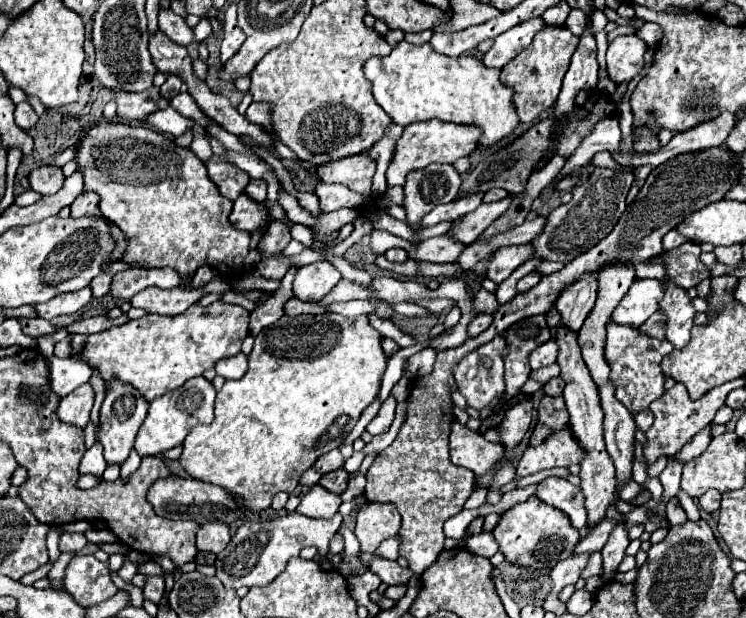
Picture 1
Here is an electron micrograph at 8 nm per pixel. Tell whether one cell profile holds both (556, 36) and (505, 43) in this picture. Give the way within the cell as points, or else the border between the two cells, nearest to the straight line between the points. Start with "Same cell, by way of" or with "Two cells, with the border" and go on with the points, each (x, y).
Two cells, with the border (500, 70), (511, 59), (514, 59), (519, 53), (527, 49), (533, 37), (548, 26)

